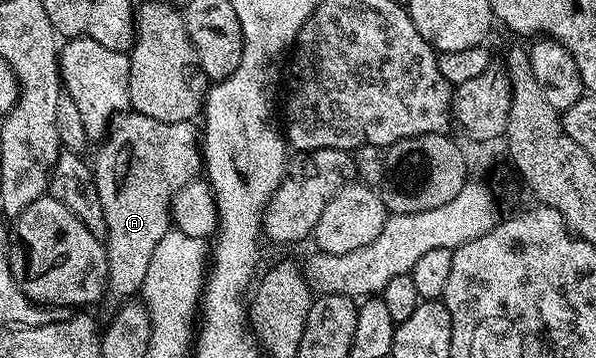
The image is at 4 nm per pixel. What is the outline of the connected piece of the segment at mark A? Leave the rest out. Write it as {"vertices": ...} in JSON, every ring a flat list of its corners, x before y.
{"vertices":[[122,112,111,119,111,125,98,146,99,151,93,157,93,169,107,225,107,294,115,304,119,304,142,291,145,272,149,272,149,260,153,260,157,244,161,244,173,226,171,199,185,183,198,175,195,173,200,173,201,134,194,121,162,122,153,120,153,116]]}

